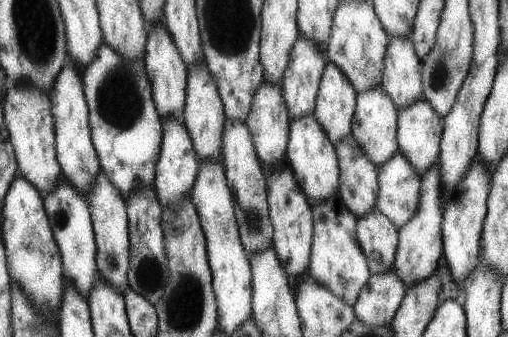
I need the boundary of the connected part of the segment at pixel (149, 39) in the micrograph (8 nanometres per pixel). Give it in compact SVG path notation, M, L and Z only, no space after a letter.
M160 17L160 20L156 20L147 30L142 61L150 81L152 102L157 114L160 118L176 116L182 123L188 67L180 58L180 53L174 46L174 42L171 41L172 37L166 30L163 21L163 17Z

